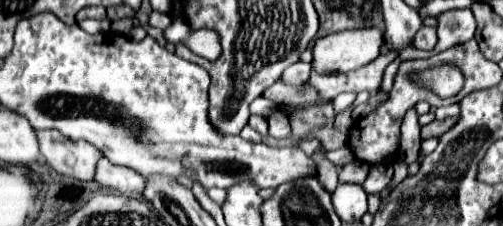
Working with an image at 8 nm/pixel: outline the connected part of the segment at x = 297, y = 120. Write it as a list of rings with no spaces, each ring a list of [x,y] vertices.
[[[333,101],[313,105],[303,111],[295,111],[289,119],[291,119],[291,127],[293,127],[295,137],[303,137],[305,133],[313,131],[315,139],[319,139],[329,151],[335,151],[335,149],[341,149],[347,145],[347,135],[341,135],[331,129],[333,119],[335,119]]]

